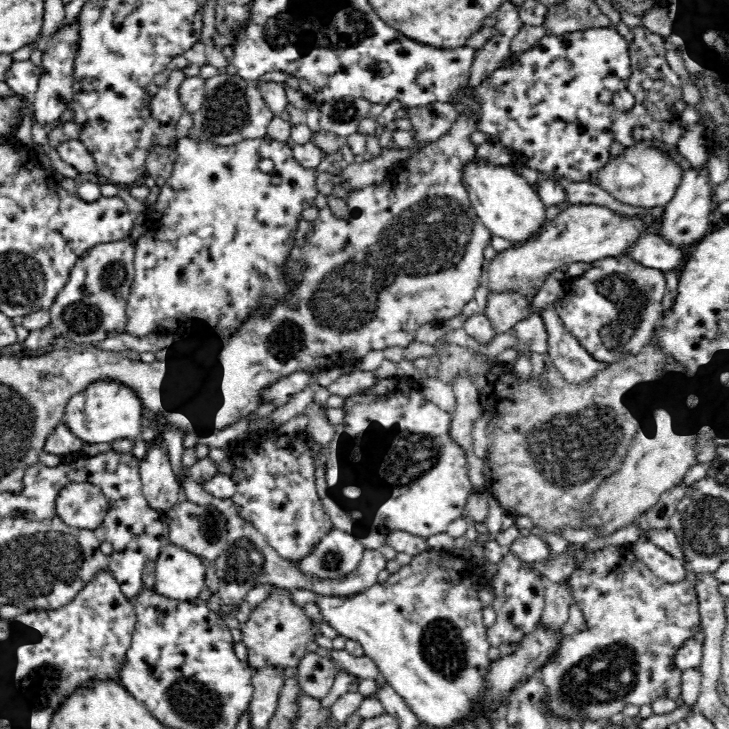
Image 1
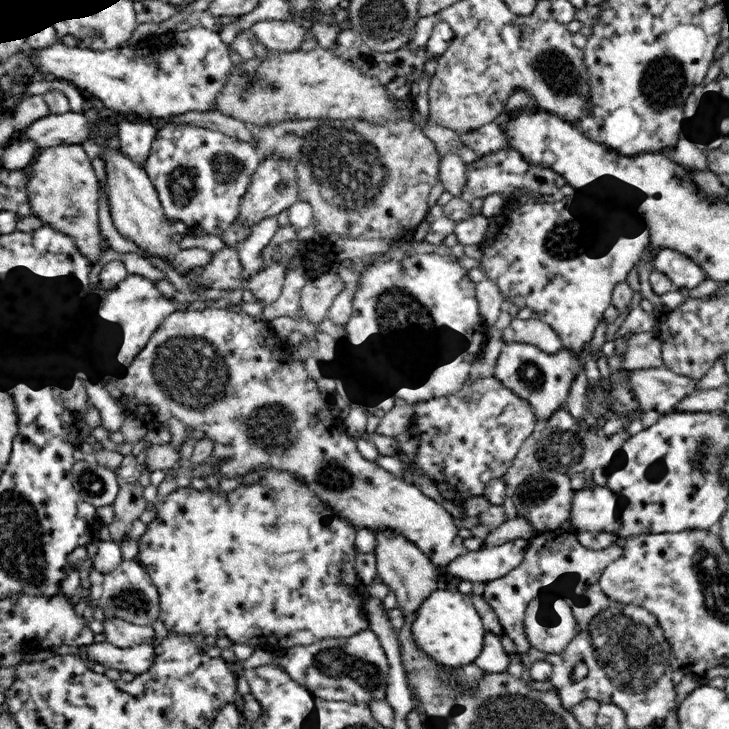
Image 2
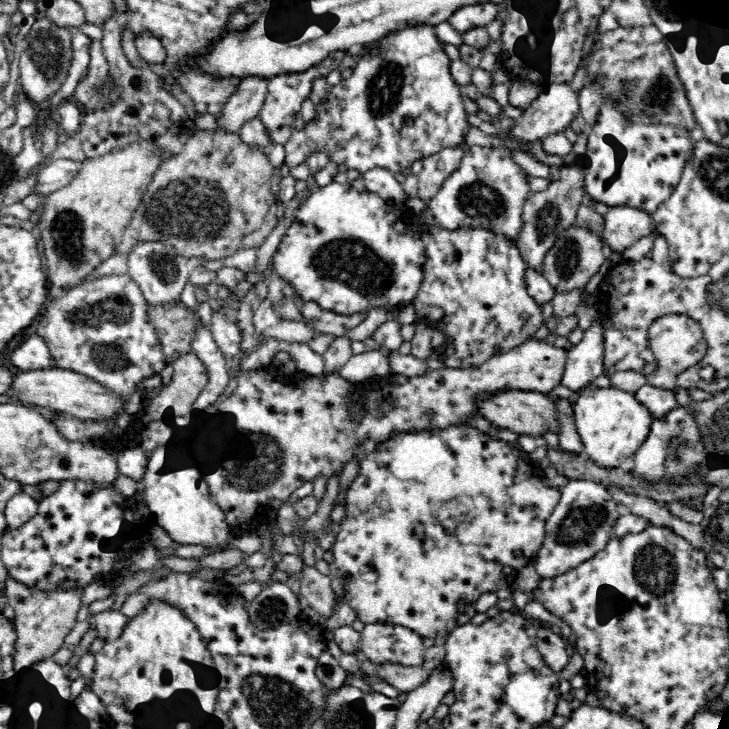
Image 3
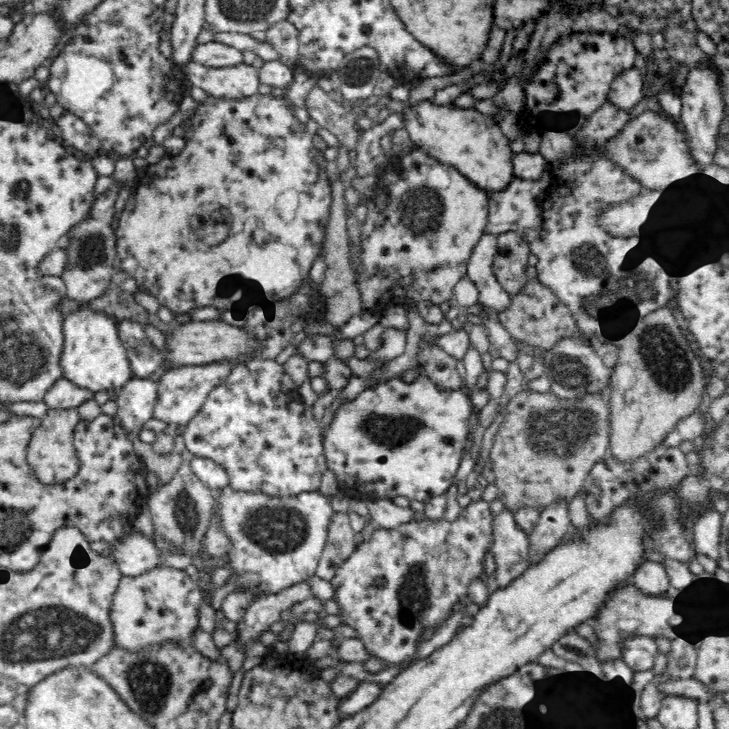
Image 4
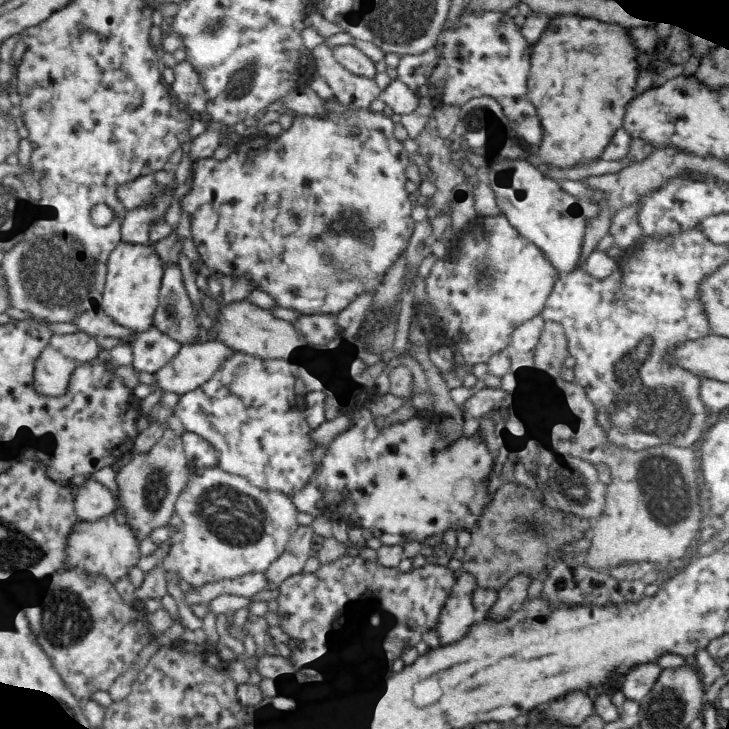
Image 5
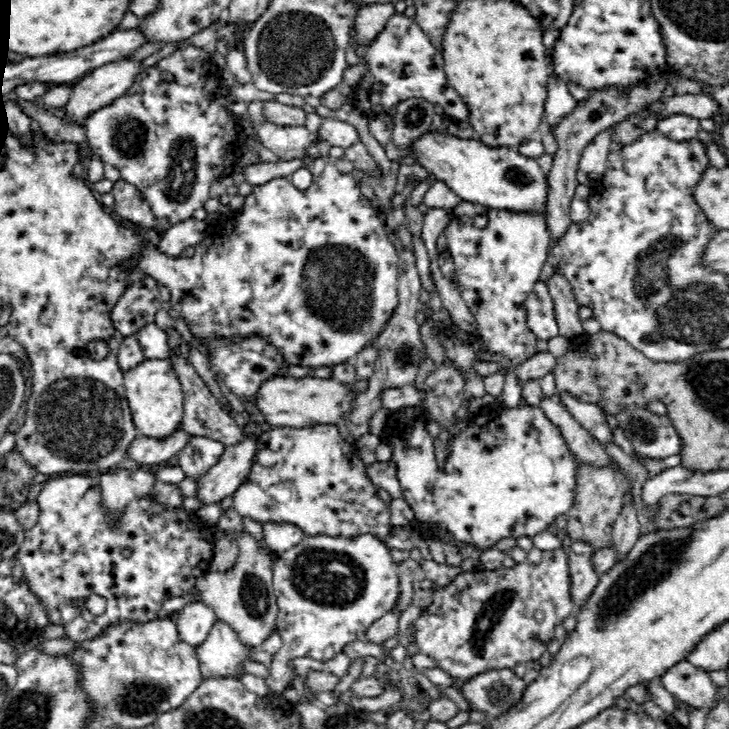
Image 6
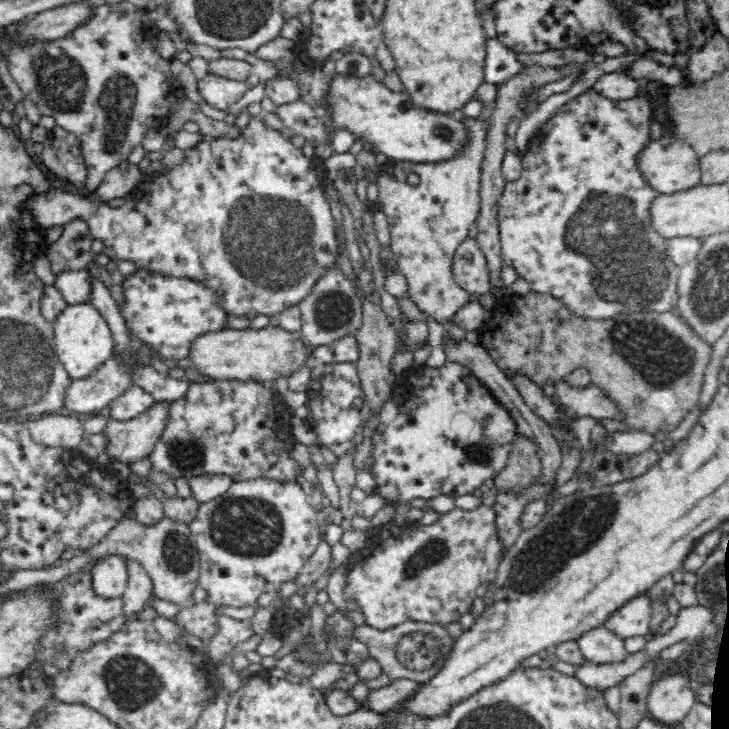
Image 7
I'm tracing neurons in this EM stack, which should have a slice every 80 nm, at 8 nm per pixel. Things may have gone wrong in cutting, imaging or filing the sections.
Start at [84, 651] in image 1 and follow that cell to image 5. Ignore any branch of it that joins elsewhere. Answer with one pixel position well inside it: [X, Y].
[14, 527]

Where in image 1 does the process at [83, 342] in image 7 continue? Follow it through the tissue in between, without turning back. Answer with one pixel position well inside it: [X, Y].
[106, 410]

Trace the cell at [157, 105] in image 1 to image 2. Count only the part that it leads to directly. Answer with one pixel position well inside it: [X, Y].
[138, 659]

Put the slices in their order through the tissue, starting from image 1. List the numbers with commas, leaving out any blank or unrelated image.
1, 2, 3, 4, 5, 6, 7

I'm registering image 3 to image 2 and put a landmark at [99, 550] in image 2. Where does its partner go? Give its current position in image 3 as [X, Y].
[338, 643]

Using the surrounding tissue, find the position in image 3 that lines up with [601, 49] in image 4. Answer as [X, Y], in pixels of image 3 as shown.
[27, 557]

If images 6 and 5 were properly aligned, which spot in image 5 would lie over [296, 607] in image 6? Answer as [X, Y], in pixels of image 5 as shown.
[190, 526]

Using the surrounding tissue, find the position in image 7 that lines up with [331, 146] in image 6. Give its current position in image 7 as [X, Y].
[263, 99]

